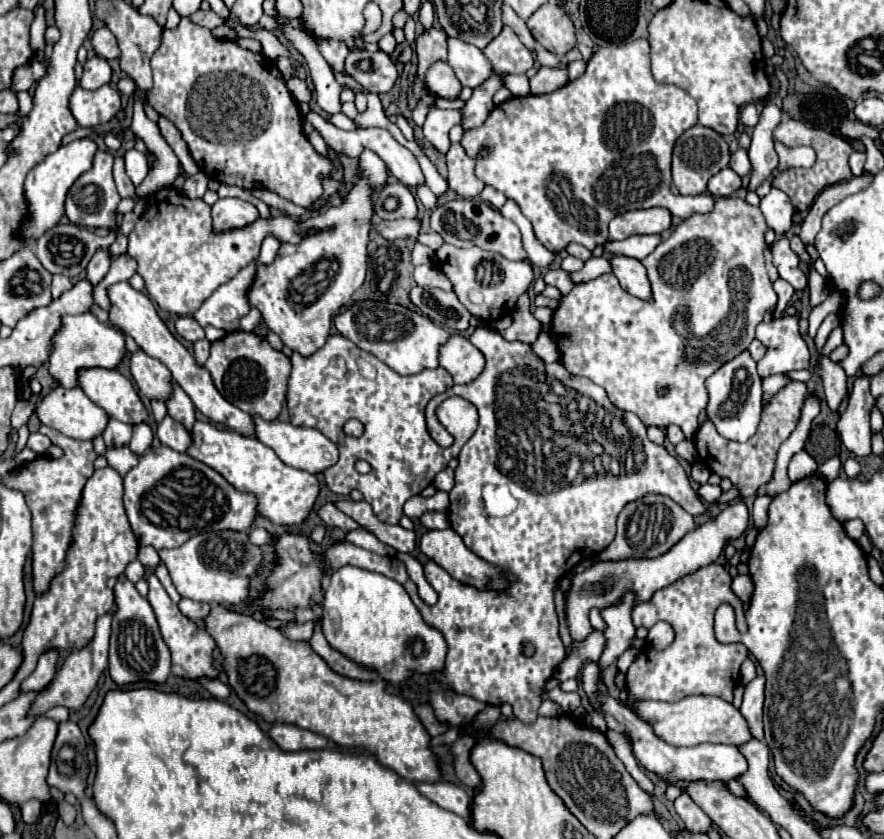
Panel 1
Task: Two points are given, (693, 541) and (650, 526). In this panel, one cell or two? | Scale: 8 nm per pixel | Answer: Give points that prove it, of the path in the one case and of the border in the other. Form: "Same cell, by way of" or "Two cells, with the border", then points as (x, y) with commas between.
Two cells, with the border (599, 560), (658, 557), (669, 551), (675, 543), (681, 541), (696, 526)

